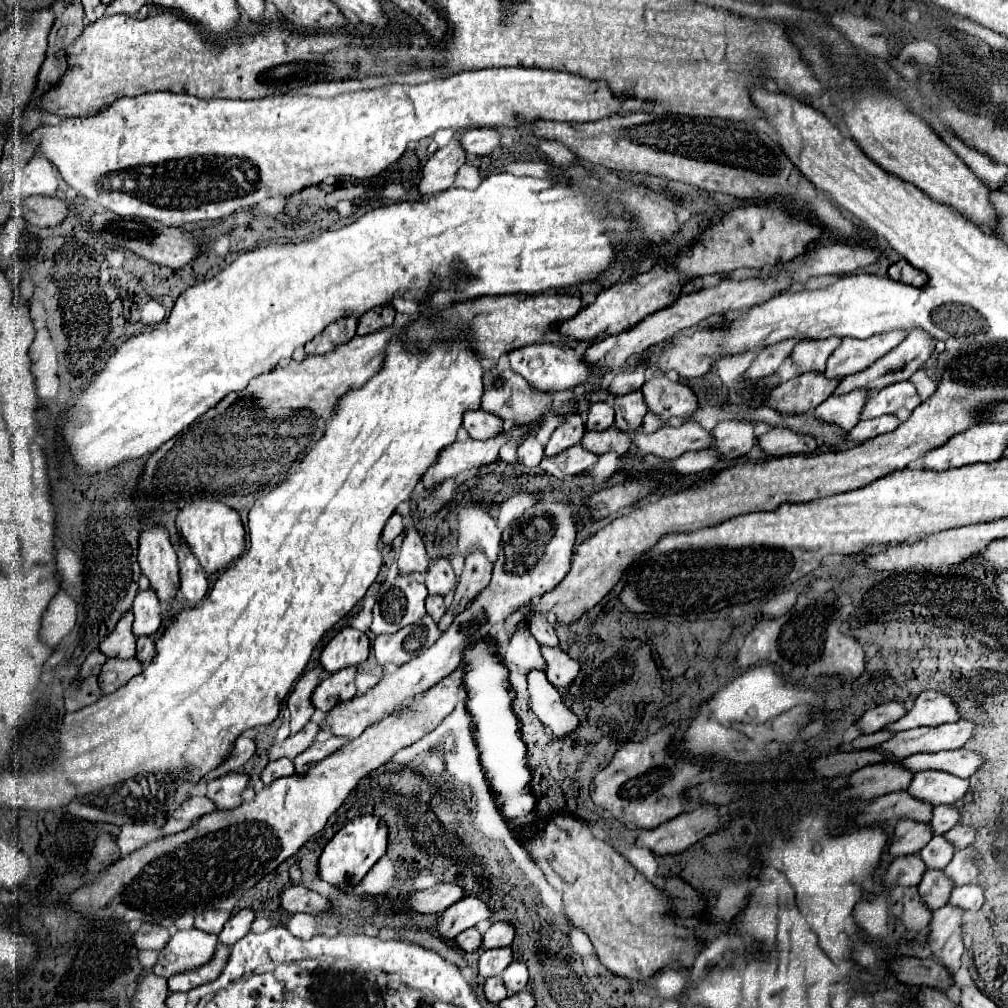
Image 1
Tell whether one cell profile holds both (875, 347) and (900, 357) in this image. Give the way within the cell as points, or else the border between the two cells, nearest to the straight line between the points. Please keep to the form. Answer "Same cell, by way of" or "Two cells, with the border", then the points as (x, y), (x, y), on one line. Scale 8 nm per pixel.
Two cells, with the border (841, 379), (869, 368), (879, 358), (900, 346), (903, 340), (907, 338), (908, 331)

